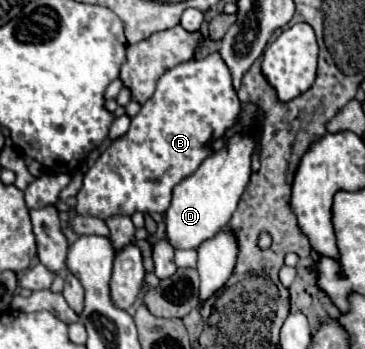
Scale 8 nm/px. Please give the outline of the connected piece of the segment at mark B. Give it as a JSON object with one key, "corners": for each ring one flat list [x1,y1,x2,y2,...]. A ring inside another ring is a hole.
{"corners":[[218,53,208,55,202,61,188,61,176,65,166,71,158,79,156,93,142,105,140,113,132,119,126,135,116,139,104,153,102,159,96,161,96,167,90,167,84,177,84,185,78,191,76,213,78,215,94,215,100,219,108,219,112,215,132,215,136,209,142,213,164,213,170,205,174,187,188,175,192,175,198,165,212,153,210,143,224,135,238,117,240,103,236,91,230,81,230,71]]}

